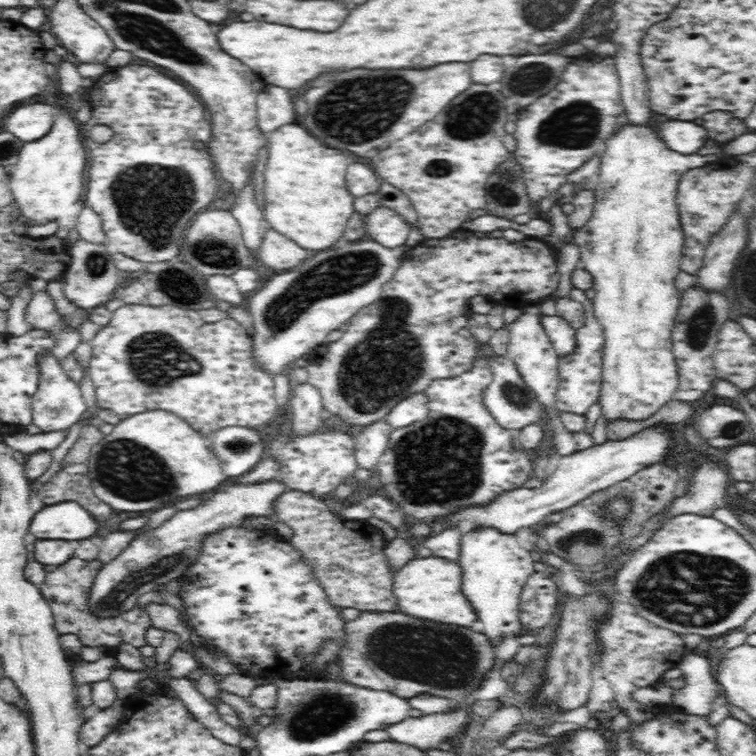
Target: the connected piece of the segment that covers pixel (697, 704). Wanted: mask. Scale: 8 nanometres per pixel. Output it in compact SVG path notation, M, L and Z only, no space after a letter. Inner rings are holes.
M686 650L677 668L682 671L686 684L682 688L674 689L671 702L688 714L709 715L716 692L722 689L716 672L712 670L710 658Z

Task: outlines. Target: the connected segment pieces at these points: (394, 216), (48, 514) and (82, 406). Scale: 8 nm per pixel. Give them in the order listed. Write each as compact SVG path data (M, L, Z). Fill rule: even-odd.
M380 205L364 216L365 229L372 241L388 248L406 245L411 226L391 208Z
M64 501L55 505L45 505L33 516L29 532L40 540L69 540L79 543L82 539L94 538L99 523L86 511L80 503Z
M40 352L39 368L39 383L34 393L31 422L42 432L65 431L76 424L88 408L80 391L80 385L65 374L52 352Z

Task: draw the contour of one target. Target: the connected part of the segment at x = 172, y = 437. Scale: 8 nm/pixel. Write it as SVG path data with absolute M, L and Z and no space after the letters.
M147 410L120 419L110 434L103 435L102 440L93 445L89 458L89 477L95 496L110 504L113 510L116 508L124 512L158 510L178 500L180 496L194 496L208 490L218 490L222 482L228 482L219 458L211 448L208 435L194 430L184 419L165 410Z

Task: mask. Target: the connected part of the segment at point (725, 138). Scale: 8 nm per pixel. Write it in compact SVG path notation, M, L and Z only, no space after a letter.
M712 111L702 116L702 127L708 130L710 138L716 142L730 142L740 134L746 134L748 128L742 120L726 111Z

